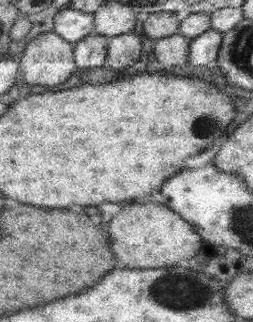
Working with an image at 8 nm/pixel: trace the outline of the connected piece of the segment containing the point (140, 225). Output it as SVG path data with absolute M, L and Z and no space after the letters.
M132 204L126 206L110 224L110 238L112 238L112 250L116 250L116 256L126 262L130 268L156 269L173 267L187 264L188 260L194 260L198 255L198 250L202 248L203 238L196 232L195 226L184 220L180 214L170 210L168 206L162 204Z

